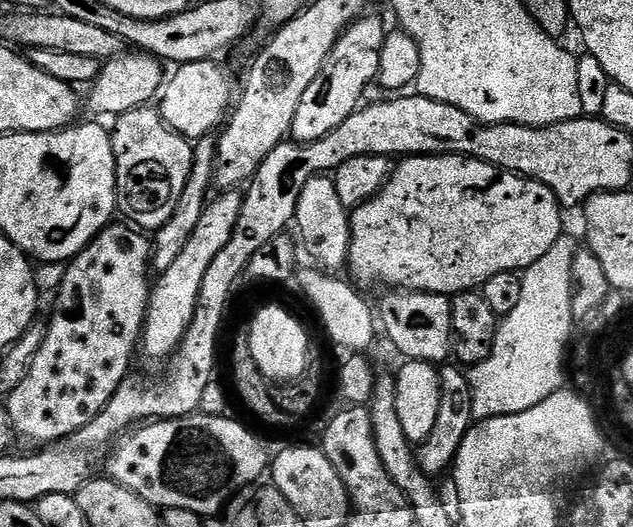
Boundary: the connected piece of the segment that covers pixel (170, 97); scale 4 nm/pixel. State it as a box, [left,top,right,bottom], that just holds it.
[160,59,232,141]

